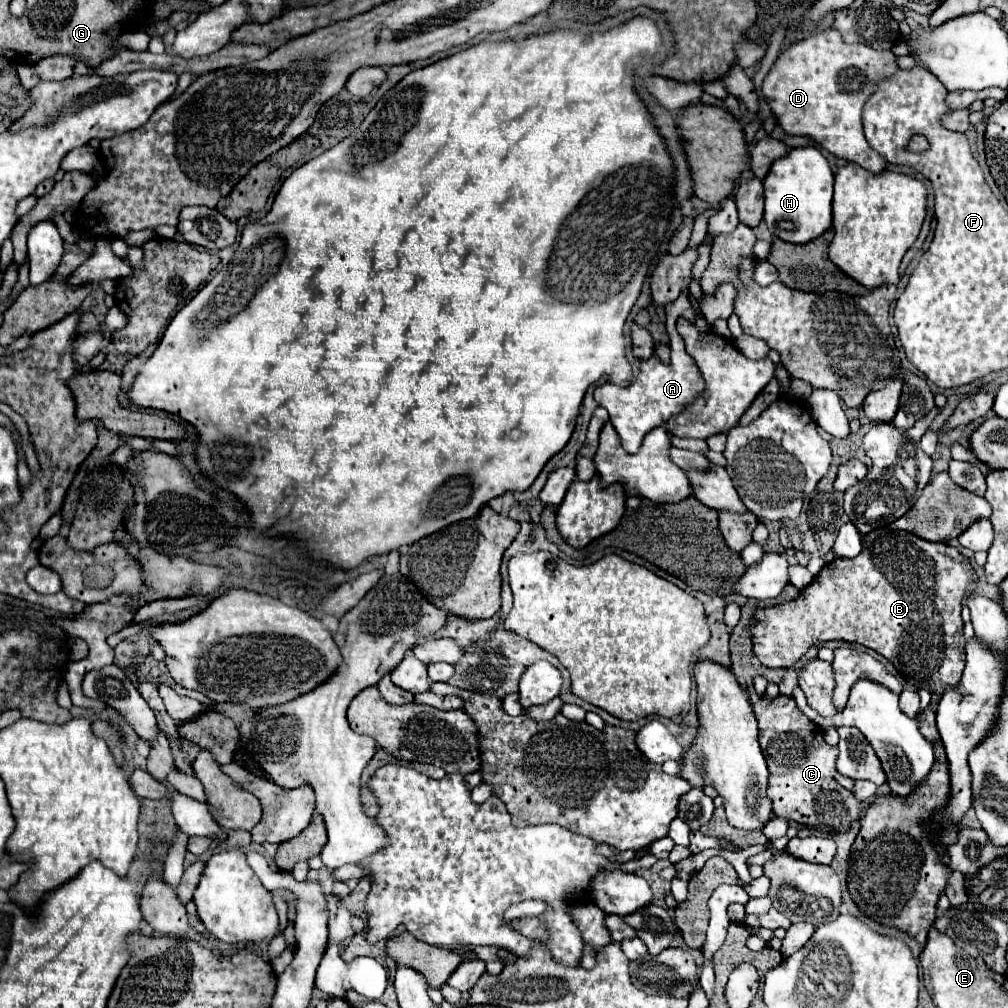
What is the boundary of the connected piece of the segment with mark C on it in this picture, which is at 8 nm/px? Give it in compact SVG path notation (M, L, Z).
M750 692L750 698L760 728L760 748L770 770L768 798L772 800L774 814L822 834L840 834L850 830L852 822L860 820L862 802L832 776L836 774L834 762L838 758L838 748L824 742L822 728L798 710L794 698L778 696L764 706L764 698L758 698L754 692Z

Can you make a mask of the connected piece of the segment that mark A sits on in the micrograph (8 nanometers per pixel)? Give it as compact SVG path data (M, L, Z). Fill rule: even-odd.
M682 292L680 296L665 307L666 331L670 344L670 364L660 362L658 356L652 356L642 362L638 378L628 384L628 386L614 386L614 384L604 384L594 390L594 400L604 406L610 414L610 422L616 428L622 446L626 452L636 454L642 446L644 436L658 426L664 426L672 416L680 414L686 406L690 406L696 398L700 398L700 392L704 392L704 382L700 378L698 368L694 366L692 358L684 350L684 340L680 338L676 330L675 321L679 317L684 317L690 321L696 320L695 311L688 300L688 294Z

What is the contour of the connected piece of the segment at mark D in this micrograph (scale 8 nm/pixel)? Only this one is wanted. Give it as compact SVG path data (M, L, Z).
M828 28L818 33L812 33L792 46L788 46L780 58L770 68L768 76L762 82L762 92L766 96L766 102L770 104L776 120L780 126L792 134L792 136L810 136L818 146L826 148L838 158L846 158L850 162L860 164L862 168L870 172L882 172L886 170L888 162L882 154L872 152L872 146L864 138L862 128L862 108L868 102L868 98L876 92L878 84L888 80L898 68L896 54L892 50L874 50L864 44L846 44L842 34L834 28Z

